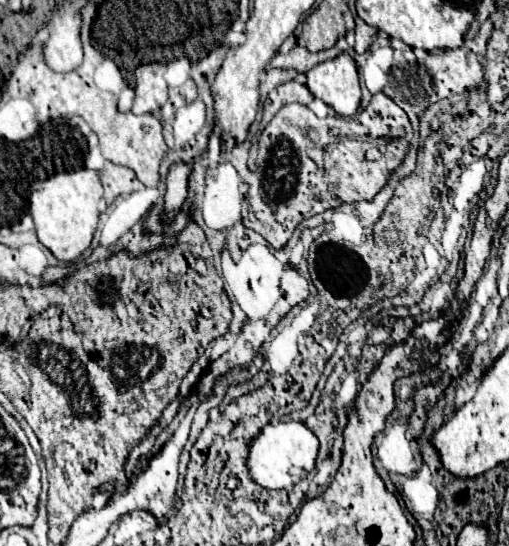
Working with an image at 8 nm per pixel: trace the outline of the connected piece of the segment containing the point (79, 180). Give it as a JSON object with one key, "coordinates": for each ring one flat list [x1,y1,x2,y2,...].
{"coordinates":[[80,168,74,172,60,172,48,180,32,184,30,214,38,232,38,240,60,260,74,262,92,242,98,214,100,214,102,184,94,170]]}

